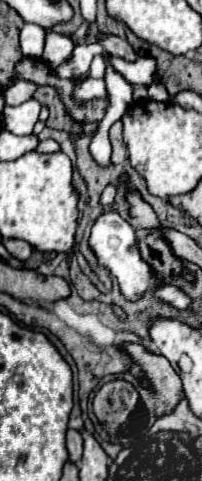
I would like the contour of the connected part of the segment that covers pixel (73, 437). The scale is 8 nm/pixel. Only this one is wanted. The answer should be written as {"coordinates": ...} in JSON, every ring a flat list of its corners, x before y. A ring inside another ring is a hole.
{"coordinates":[[68,430,66,448,68,448,68,454,70,454,70,462,78,462,82,458,82,436,80,436,80,432]]}

